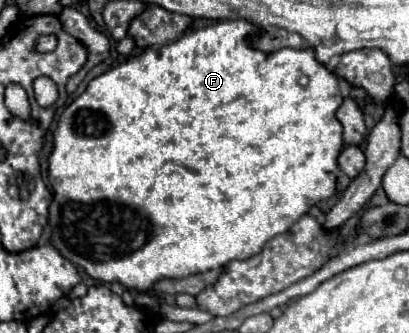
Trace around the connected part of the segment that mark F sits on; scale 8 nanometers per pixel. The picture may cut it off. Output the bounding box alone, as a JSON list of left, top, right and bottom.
[49,20,343,312]

